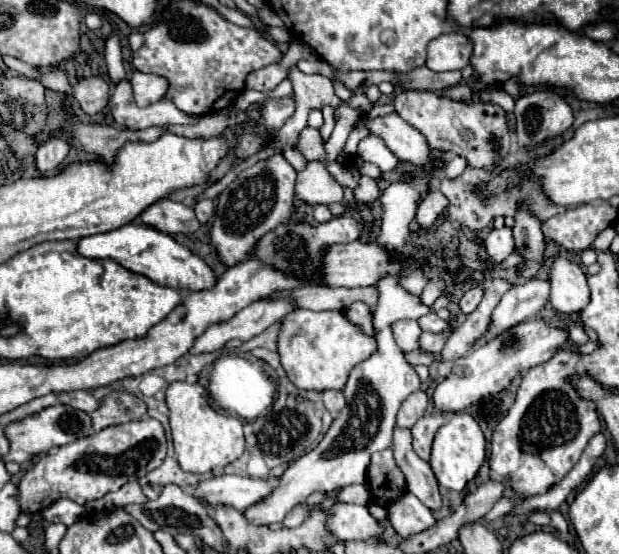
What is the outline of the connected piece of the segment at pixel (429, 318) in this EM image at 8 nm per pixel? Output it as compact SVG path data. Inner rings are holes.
M429 312L427 316L421 316L417 322L419 322L421 330L425 330L425 332L441 332L441 330L447 328L447 322L441 320L435 312Z

